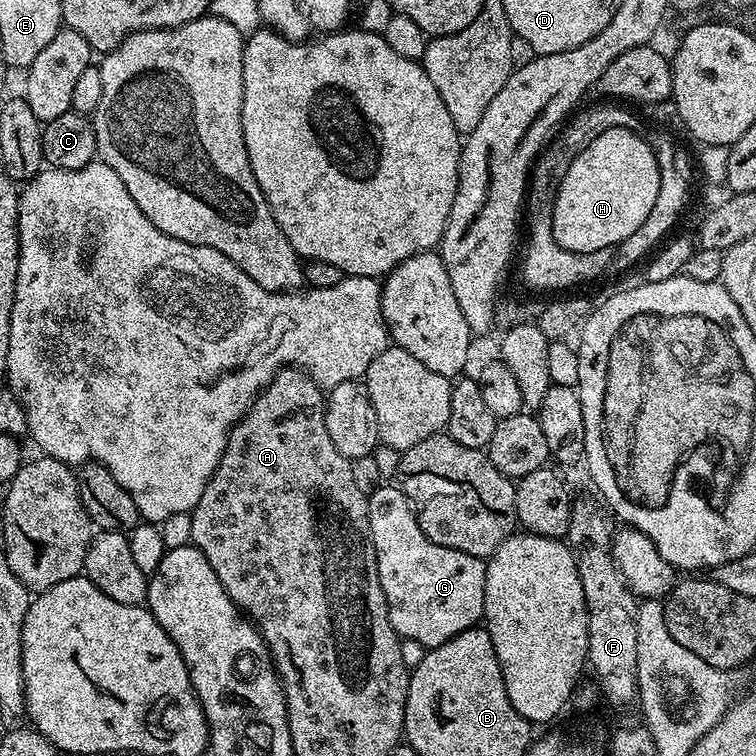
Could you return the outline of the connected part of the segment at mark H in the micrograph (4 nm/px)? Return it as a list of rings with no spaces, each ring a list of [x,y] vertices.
[[[631,128],[606,130],[570,162],[552,203],[558,246],[575,252],[614,249],[645,222],[660,190],[660,171],[651,143],[638,133]]]

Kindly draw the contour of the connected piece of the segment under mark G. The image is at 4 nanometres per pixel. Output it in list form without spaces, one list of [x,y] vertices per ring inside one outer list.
[[[398,486],[373,490],[368,496],[368,517],[378,582],[388,603],[388,617],[401,640],[422,642],[425,650],[437,648],[481,623],[488,569],[481,557],[430,542],[418,522],[412,501]]]

